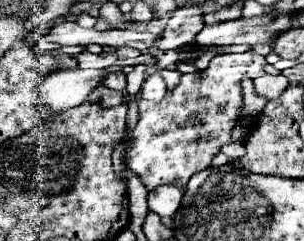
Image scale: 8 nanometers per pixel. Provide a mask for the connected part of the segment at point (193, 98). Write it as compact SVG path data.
M245 51L235 55L215 55L205 71L195 71L191 75L181 75L179 85L167 93L159 103L153 101L139 101L139 121L133 129L133 145L127 151L127 165L133 173L137 173L143 185L153 191L159 185L175 185L185 187L189 177L197 171L203 171L211 165L211 157L221 149L221 145L231 143L231 129L235 127L237 119L241 117L241 79L257 79L265 75L265 57Z

